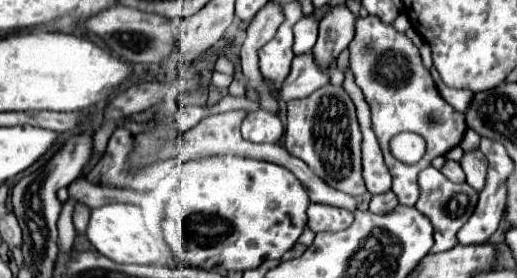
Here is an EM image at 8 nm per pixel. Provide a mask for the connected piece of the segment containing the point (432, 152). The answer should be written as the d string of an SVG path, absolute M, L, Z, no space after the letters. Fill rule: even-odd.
M375 16L359 18L355 22L355 38L349 44L349 64L355 76L355 84L361 88L373 118L373 132L381 146L385 164L393 176L393 192L399 198L399 204L415 206L419 198L417 174L431 166L431 160L445 154L463 140L467 130L465 118L461 112L451 108L435 88L435 82L429 70L423 66L419 50L415 44L393 26L381 24ZM399 132L415 132L425 138L427 152L417 164L397 162L389 152L389 140Z

